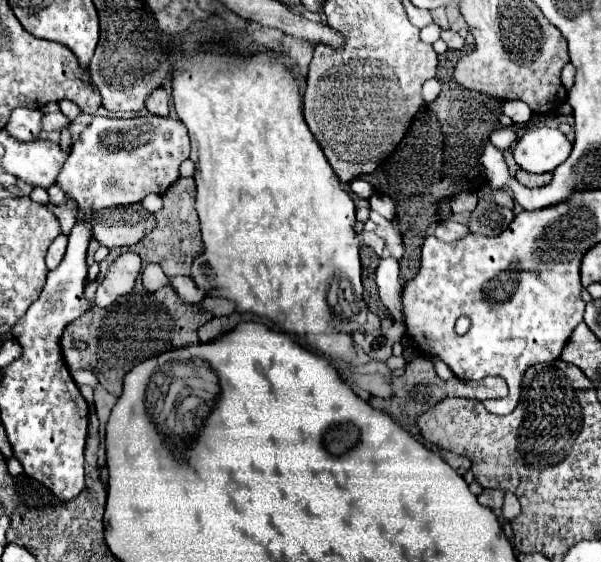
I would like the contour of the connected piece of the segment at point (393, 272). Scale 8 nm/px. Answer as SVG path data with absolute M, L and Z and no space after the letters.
M385 256L379 260L377 266L377 288L379 288L379 296L381 302L387 306L387 310L391 312L393 320L401 322L401 302L399 302L399 294L401 294L401 282L399 282L399 262L393 256Z

